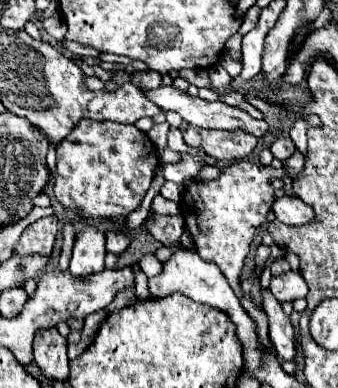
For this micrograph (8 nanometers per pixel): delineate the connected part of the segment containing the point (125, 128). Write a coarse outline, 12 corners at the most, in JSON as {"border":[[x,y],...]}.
{"border":[[80,121],[56,199],[84,217],[140,205],[160,165],[134,125]]}

